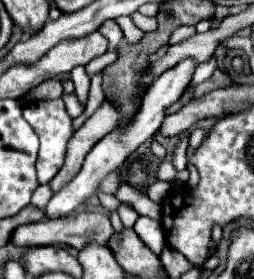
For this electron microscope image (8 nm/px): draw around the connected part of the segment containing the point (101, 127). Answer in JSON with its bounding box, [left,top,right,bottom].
[50,100,120,192]

